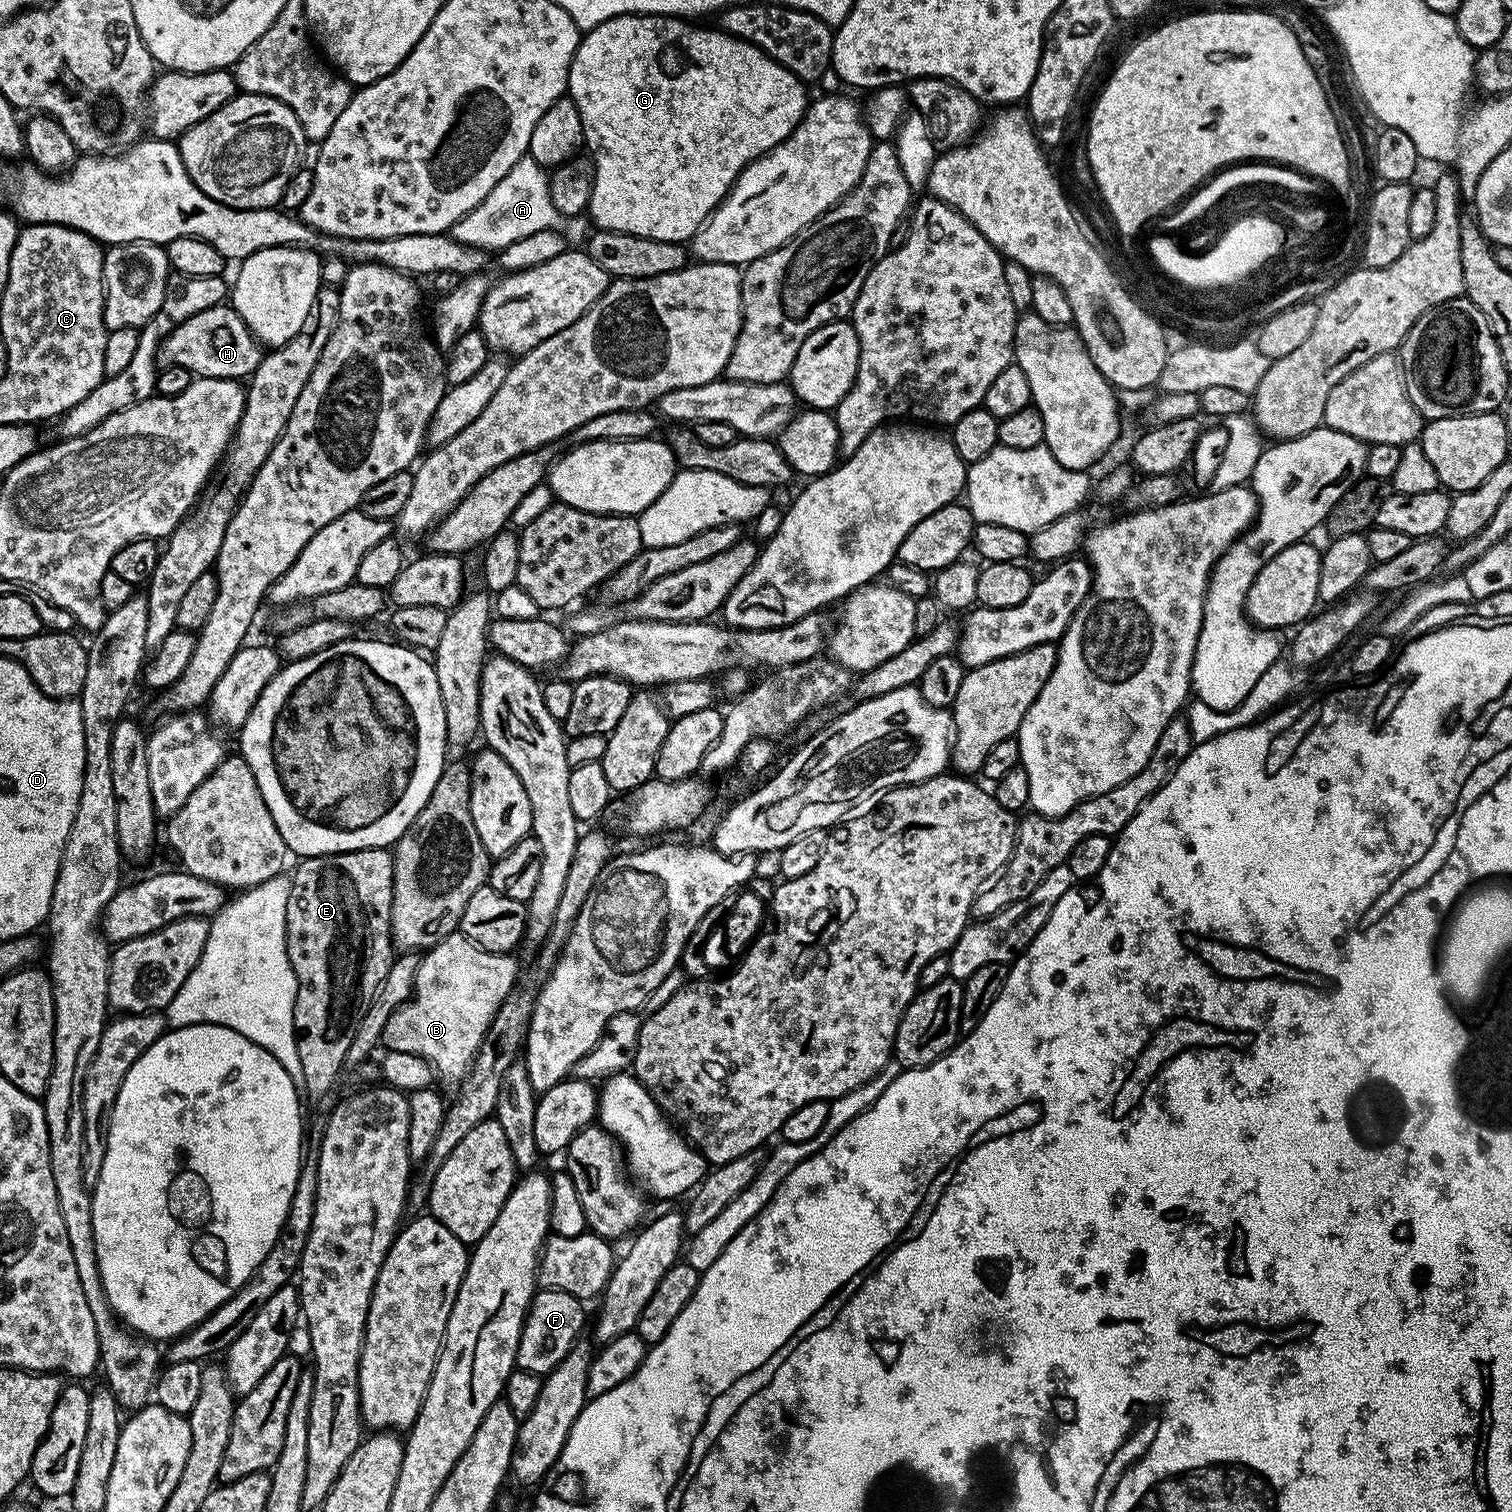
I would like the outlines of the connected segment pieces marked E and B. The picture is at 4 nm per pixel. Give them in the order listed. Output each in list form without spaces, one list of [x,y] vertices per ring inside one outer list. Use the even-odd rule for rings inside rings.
[[[363,848],[363,849],[362,849],[362,850],[354,850],[354,851],[353,851],[353,852],[333,852],[333,853],[332,853],[332,855],[330,855],[330,856],[310,856],[310,857],[307,857],[307,858],[304,858],[304,859],[301,859],[301,860],[300,860],[300,861],[299,861],[299,863],[300,863],[300,865],[298,865],[298,866],[297,866],[297,868],[296,868],[296,873],[294,873],[294,874],[293,874],[293,873],[291,873],[291,876],[290,876],[290,879],[291,879],[291,881],[292,881],[292,889],[291,889],[291,890],[290,890],[290,894],[289,894],[289,895],[288,895],[288,901],[287,901],[287,902],[286,902],[286,946],[287,946],[287,947],[288,947],[288,957],[289,957],[289,958],[290,958],[290,966],[291,966],[291,967],[292,967],[292,969],[293,969],[293,970],[294,970],[294,974],[295,974],[295,975],[296,975],[296,1001],[295,1001],[295,1002],[294,1002],[294,1030],[295,1030],[295,1031],[296,1031],[296,1045],[297,1045],[297,1046],[298,1046],[298,1062],[302,1062],[302,1078],[303,1078],[303,1079],[304,1079],[304,1083],[303,1083],[303,1085],[302,1085],[302,1088],[303,1088],[303,1091],[304,1091],[304,1092],[305,1092],[305,1093],[306,1093],[306,1096],[307,1096],[307,1092],[306,1092],[306,1091],[308,1091],[308,1096],[309,1096],[309,1098],[310,1098],[310,1099],[312,1099],[312,1100],[320,1100],[320,1099],[322,1099],[322,1098],[323,1098],[323,1096],[328,1096],[328,1095],[330,1095],[330,1094],[331,1094],[331,1092],[332,1092],[332,1087],[334,1087],[334,1086],[335,1086],[335,1084],[336,1084],[336,1079],[338,1079],[338,1078],[339,1078],[339,1076],[340,1076],[340,1071],[342,1071],[342,1070],[343,1070],[343,1071],[345,1071],[345,1068],[346,1068],[346,1065],[345,1065],[345,1062],[344,1062],[344,1059],[345,1059],[345,1058],[346,1058],[346,1054],[347,1054],[347,1053],[348,1053],[348,1051],[349,1051],[349,1050],[350,1050],[350,1042],[354,1042],[354,1034],[355,1034],[355,1033],[356,1033],[356,1031],[357,1031],[357,1030],[358,1030],[358,1022],[362,1022],[362,1018],[363,1018],[363,1017],[364,1017],[364,1015],[365,1015],[365,1014],[366,1014],[366,1010],[367,1010],[367,1009],[368,1009],[368,1007],[369,1007],[369,1006],[370,1006],[370,1005],[372,1005],[372,999],[373,999],[373,998],[374,998],[374,994],[375,994],[375,993],[376,993],[376,992],[377,992],[377,990],[379,990],[379,989],[380,989],[380,983],[381,983],[381,982],[383,982],[383,981],[384,981],[384,979],[385,979],[385,978],[386,978],[386,974],[387,974],[387,973],[388,973],[388,971],[389,971],[389,970],[390,970],[390,966],[391,966],[391,965],[392,965],[392,962],[393,962],[393,959],[394,959],[394,945],[393,945],[393,943],[392,943],[392,899],[393,899],[393,898],[394,898],[394,856],[393,856],[393,853],[392,853],[392,852],[391,852],[391,851],[389,851],[389,849],[388,849],[388,848]]]
[[[459,930],[447,936],[439,944],[432,945],[423,953],[412,996],[398,1010],[394,1010],[394,1014],[390,1014],[390,1022],[386,1022],[383,1047],[388,1047],[389,1053],[414,1054],[429,1061],[439,1079],[441,1076],[442,1079],[453,1082],[463,1080],[472,1067],[472,1059],[476,1056],[478,1046],[498,1006],[502,1006],[506,994],[510,994],[510,990],[516,984],[518,979],[516,958],[512,954],[488,952],[484,948],[479,948]]]

